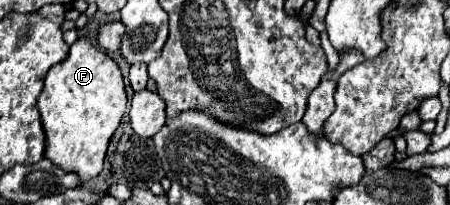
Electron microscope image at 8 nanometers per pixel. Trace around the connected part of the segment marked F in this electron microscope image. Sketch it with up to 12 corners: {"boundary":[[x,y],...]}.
{"boundary":[[71,45],[37,99],[45,157],[101,173],[125,113],[121,67]]}

